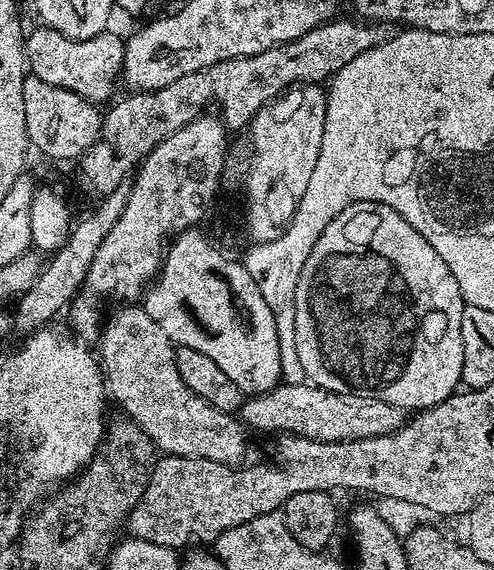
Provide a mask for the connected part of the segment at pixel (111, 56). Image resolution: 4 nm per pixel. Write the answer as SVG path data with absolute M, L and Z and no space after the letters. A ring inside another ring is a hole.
M37 27L33 34L26 36L23 41L25 47L25 59L27 69L30 74L43 79L44 83L49 83L57 88L69 89L83 98L93 99L100 89L112 87L112 81L119 77L124 63L125 41L117 38L113 31L106 31L95 35L86 41L75 41L59 35L59 31L48 27Z

